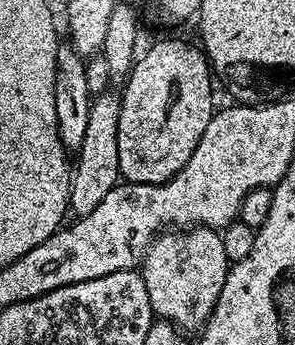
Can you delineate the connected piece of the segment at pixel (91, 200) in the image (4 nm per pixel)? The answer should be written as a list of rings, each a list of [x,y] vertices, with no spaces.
[[[108,91],[94,96],[91,105],[91,116],[87,118],[87,132],[83,139],[83,147],[76,150],[75,164],[69,178],[69,209],[77,217],[86,217],[99,207],[106,197],[107,191],[122,180],[119,171],[119,111],[121,110],[121,95],[117,91]]]

